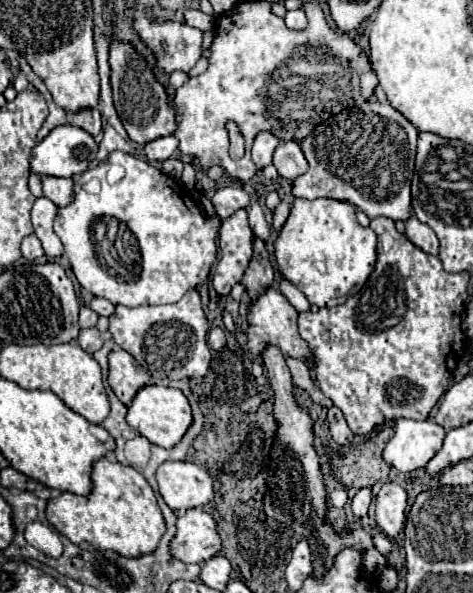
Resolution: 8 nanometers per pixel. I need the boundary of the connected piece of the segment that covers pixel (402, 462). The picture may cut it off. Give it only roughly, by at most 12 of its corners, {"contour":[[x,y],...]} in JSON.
{"contour":[[394,419],[384,461],[402,473],[424,467],[442,447],[444,429]]}

